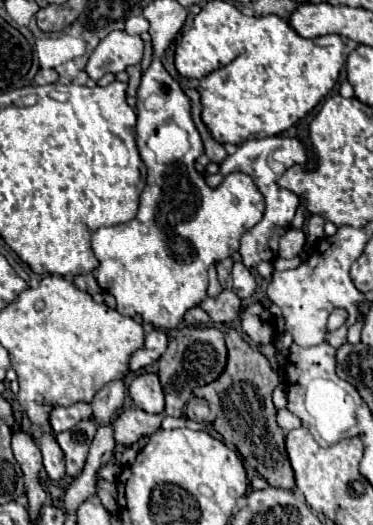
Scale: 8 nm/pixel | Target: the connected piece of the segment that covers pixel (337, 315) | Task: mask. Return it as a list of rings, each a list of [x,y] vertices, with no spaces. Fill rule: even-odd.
[[[341,308],[333,310],[331,316],[329,316],[329,322],[327,322],[327,330],[329,330],[329,332],[337,330],[339,326],[345,324],[345,320],[347,320],[347,312],[345,312],[345,310],[341,310]]]

